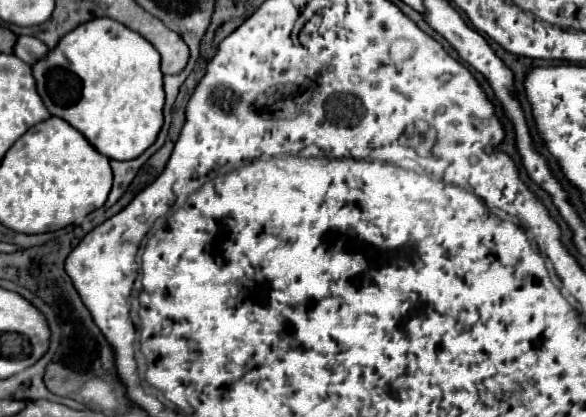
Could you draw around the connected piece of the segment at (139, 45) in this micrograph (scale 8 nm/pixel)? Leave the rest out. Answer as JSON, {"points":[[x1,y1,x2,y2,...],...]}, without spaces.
{"points":[[98,18,80,24,74,32,68,32,58,48,48,50,48,54,32,64,32,76,36,80,38,94,50,114,66,120,72,128,78,128,86,140,98,152,112,160,134,160,146,148,150,148,162,128,164,116,164,88,160,72,160,54,150,46,150,42,138,36,134,30,118,24,110,18]]}

